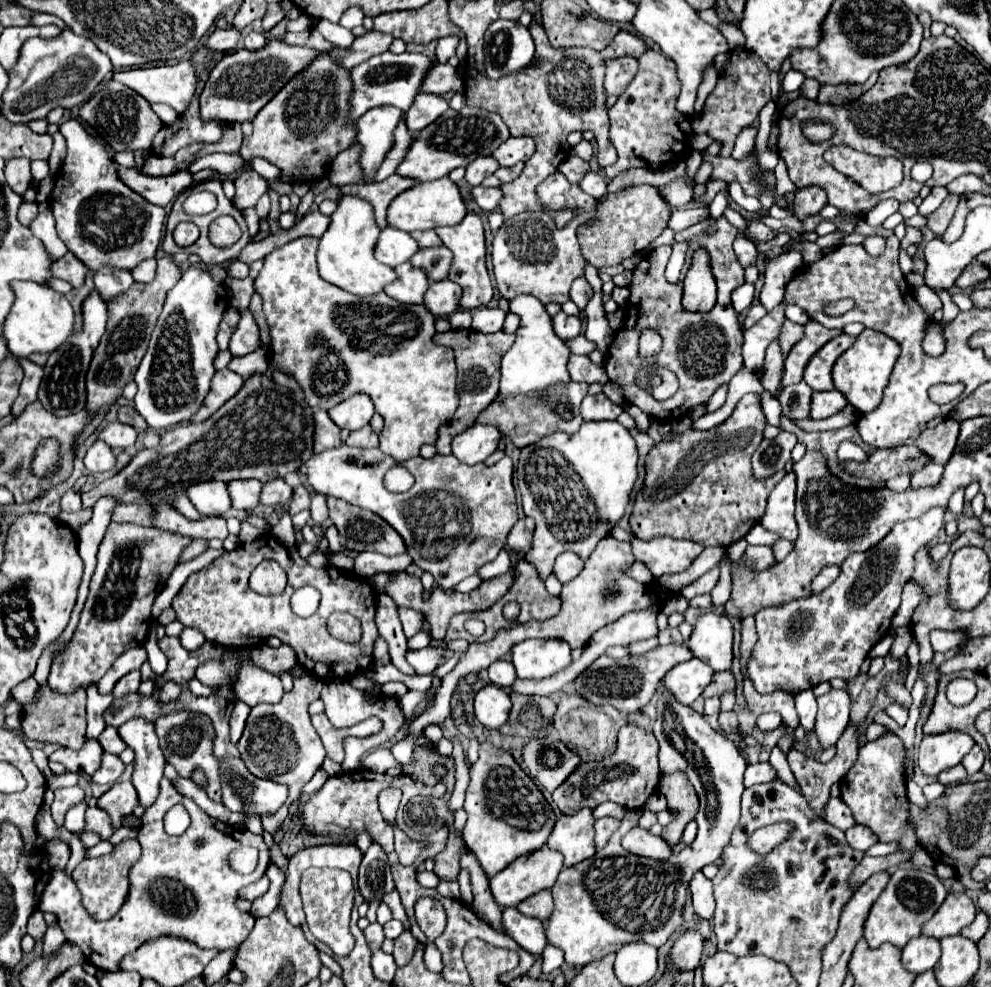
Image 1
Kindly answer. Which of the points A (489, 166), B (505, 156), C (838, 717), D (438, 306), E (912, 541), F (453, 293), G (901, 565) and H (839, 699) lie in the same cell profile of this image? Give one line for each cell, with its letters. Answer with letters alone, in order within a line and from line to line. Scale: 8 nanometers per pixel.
A
B
C H
D F
E G

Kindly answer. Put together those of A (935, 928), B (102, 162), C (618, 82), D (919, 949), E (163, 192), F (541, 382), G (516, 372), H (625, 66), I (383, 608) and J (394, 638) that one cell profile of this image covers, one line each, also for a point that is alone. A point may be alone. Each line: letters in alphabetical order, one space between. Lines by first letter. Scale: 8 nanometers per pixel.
A
B
C H
D
E
F G
I J

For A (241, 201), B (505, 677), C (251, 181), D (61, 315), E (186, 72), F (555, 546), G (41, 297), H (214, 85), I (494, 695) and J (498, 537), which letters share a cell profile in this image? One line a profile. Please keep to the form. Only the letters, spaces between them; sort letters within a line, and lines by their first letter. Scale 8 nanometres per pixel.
A C
B
D G
E
F
H
I
J

